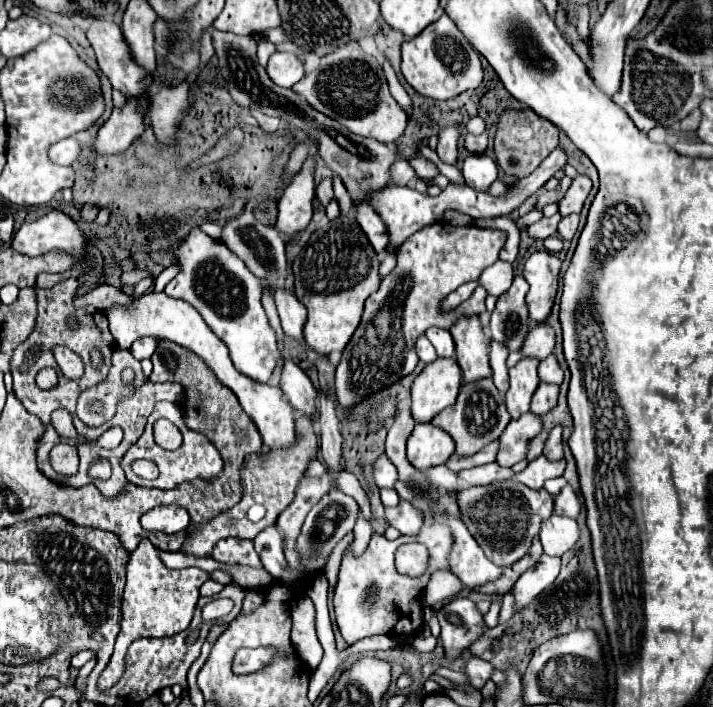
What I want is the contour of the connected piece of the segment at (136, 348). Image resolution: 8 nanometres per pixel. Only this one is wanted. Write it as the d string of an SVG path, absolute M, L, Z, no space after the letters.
M144 336L144 338L136 340L136 342L132 344L132 348L130 348L130 352L132 352L132 356L134 356L136 360L146 360L146 358L150 358L150 356L154 354L154 350L156 350L156 338L152 338L152 336Z

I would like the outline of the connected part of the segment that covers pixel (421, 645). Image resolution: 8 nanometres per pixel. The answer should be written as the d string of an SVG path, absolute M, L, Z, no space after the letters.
M432 635L424 639L417 636L413 639L411 645L422 652L433 651L436 647L436 638Z

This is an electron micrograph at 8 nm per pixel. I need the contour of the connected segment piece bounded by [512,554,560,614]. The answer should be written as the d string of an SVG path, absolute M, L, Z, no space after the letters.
M542 554L540 562L526 570L514 584L512 596L514 596L514 612L522 612L544 588L548 588L560 572L560 558Z

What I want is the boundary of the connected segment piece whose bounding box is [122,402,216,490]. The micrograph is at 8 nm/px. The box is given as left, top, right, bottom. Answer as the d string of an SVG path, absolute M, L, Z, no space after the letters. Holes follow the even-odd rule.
M160 402L160 404L156 404L154 412L150 414L144 434L140 436L140 440L138 440L138 442L128 450L128 454L124 456L124 460L122 460L122 468L124 468L124 472L126 472L126 478L128 478L132 484L136 484L136 486L152 486L152 488L168 490L168 488L176 488L176 486L180 486L182 482L192 482L192 480L196 480L196 478L200 478L200 476L210 476L210 474L212 474L212 464L216 464L214 458L216 458L216 454L214 454L214 446L212 446L202 434L192 432L192 430L184 424L184 416L182 416L182 412L180 412L180 408L178 408L176 404ZM158 418L172 420L172 422L178 426L178 430L182 432L182 436L184 436L184 444L182 444L178 450L170 452L170 450L160 448L160 446L154 442L152 426L154 426L154 422L156 422ZM136 460L152 460L152 462L158 466L160 476L158 476L156 480L144 480L144 478L136 476L136 474L132 472L132 462L136 462Z

